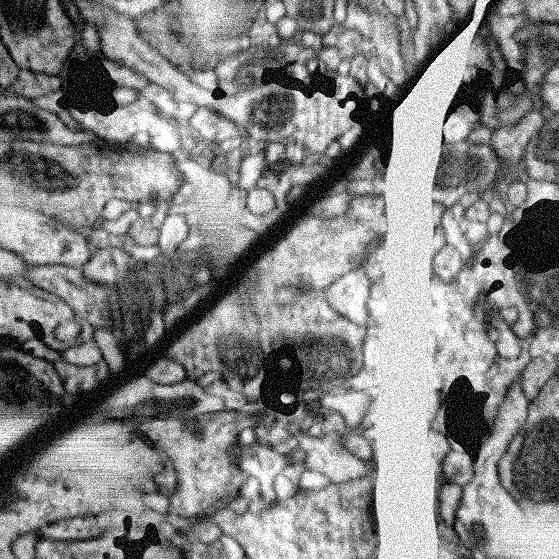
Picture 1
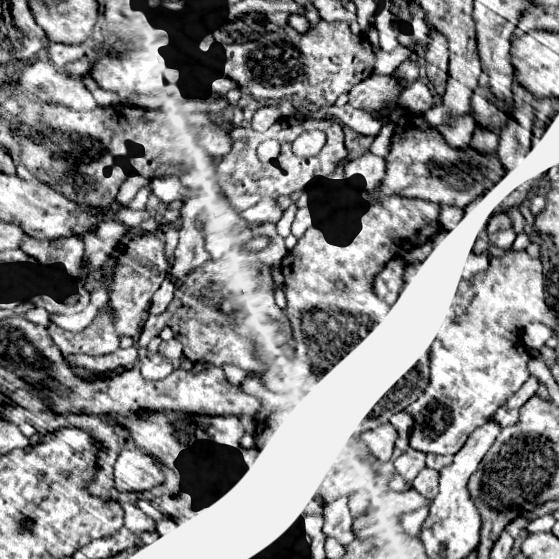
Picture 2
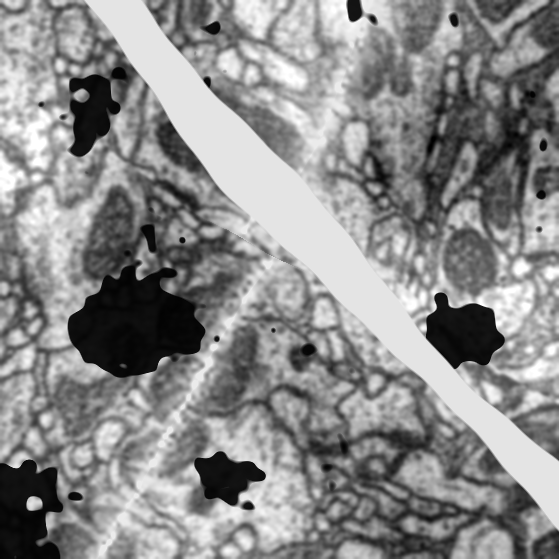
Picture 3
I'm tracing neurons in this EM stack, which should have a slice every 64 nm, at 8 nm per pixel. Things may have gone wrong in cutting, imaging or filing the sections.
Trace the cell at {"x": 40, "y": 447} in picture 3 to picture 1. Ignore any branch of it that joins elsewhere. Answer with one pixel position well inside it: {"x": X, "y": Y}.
{"x": 451, "y": 497}

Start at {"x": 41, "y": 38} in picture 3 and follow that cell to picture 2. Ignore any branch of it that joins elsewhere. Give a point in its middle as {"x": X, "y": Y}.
{"x": 35, "y": 503}

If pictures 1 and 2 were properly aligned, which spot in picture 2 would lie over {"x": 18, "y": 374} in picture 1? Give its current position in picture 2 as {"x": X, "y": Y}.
{"x": 21, "y": 342}

